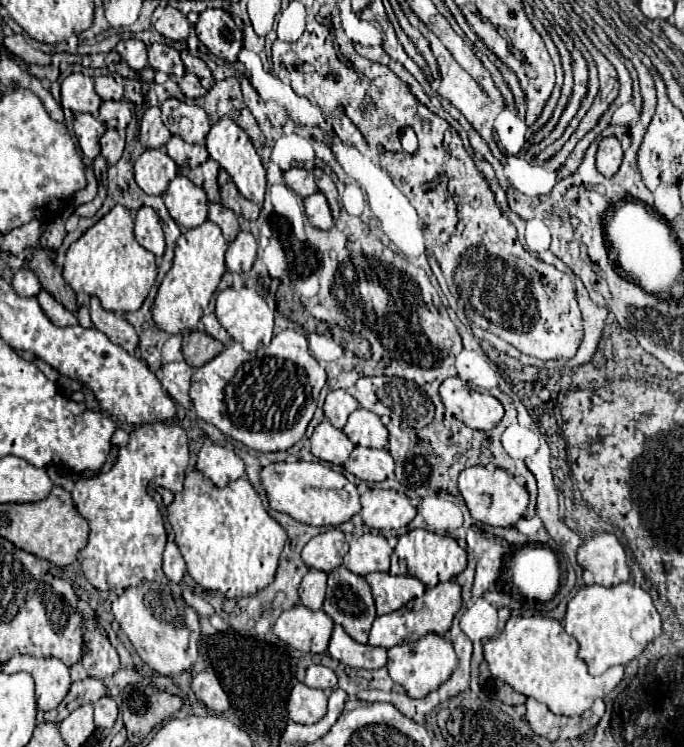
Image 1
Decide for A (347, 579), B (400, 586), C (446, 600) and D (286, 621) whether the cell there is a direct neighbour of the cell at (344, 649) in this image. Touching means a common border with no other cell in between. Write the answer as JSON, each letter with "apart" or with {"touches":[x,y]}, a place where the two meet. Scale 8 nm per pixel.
{"A":{"touches":[349,634]},"B":"apart","C":{"touches":[377,646]},"D":{"touches":[330,637]}}

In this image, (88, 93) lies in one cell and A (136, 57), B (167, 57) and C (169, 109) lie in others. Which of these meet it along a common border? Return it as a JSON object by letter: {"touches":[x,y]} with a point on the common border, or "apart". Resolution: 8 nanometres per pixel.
{"A":"apart","B":"apart","C":"apart"}

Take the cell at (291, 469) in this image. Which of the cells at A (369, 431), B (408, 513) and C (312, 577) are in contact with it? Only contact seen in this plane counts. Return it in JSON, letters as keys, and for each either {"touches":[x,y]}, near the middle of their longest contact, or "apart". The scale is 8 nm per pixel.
{"A":"apart","B":{"touches":[360,505]},"C":"apart"}

